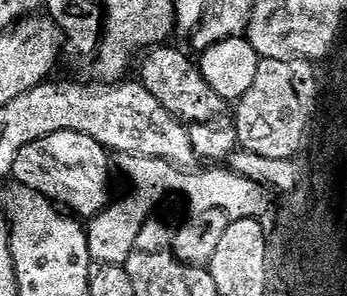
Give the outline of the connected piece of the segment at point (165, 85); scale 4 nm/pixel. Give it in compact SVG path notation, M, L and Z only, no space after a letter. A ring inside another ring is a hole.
M154 47L141 58L142 74L140 80L142 86L152 91L152 96L160 102L160 107L168 111L175 119L187 126L217 122L226 113L228 102L225 97L216 95L212 87L208 87L208 79L204 79L201 68L186 53L178 49L166 49L170 47Z

